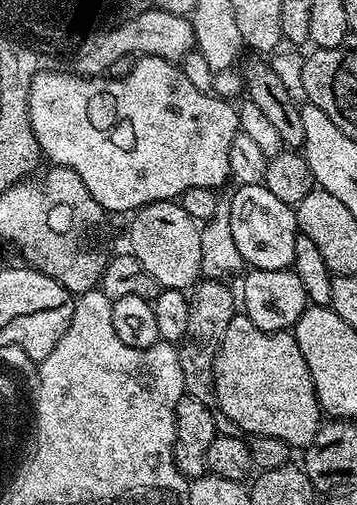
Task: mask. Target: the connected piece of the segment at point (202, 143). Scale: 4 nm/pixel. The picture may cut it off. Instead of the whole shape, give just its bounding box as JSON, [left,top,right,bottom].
[27,57,240,214]

